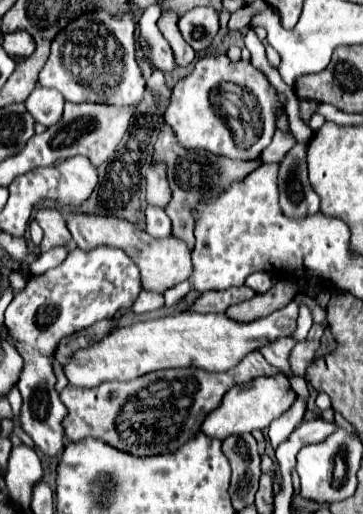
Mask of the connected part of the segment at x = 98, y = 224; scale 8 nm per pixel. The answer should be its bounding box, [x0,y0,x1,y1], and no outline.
[68,213,192,293]

